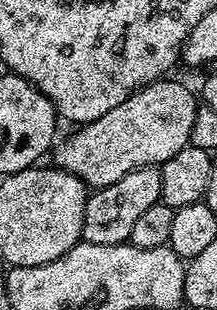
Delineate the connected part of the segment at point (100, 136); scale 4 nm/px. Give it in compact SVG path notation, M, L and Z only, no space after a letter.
M161 78L153 84L148 84L130 98L126 98L122 106L114 106L114 110L102 114L102 118L94 122L79 125L73 136L68 136L65 140L63 137L54 148L55 167L74 174L81 182L87 184L89 189L95 190L118 182L118 178L126 178L126 174L139 168L154 168L162 165L170 158L174 158L178 150L189 147L192 142L198 96L197 93L195 96L186 85L172 79Z

